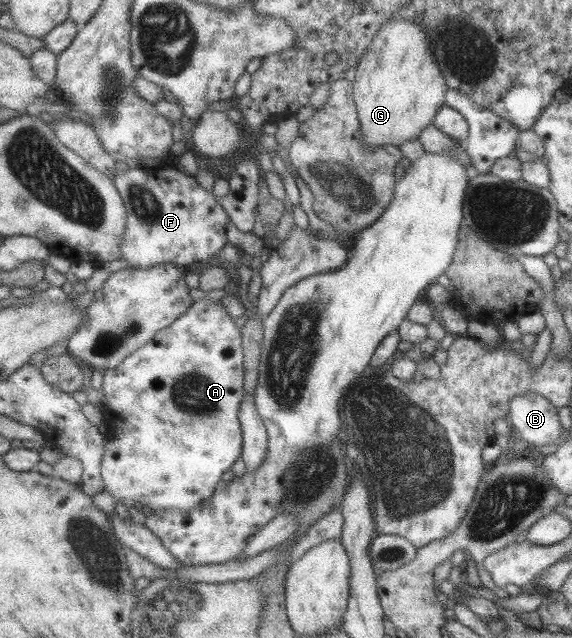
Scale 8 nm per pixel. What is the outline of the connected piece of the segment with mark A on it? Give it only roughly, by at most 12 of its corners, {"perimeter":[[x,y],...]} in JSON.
{"perimeter":[[192,301],[113,369],[105,491],[188,510],[239,457],[240,328]]}

